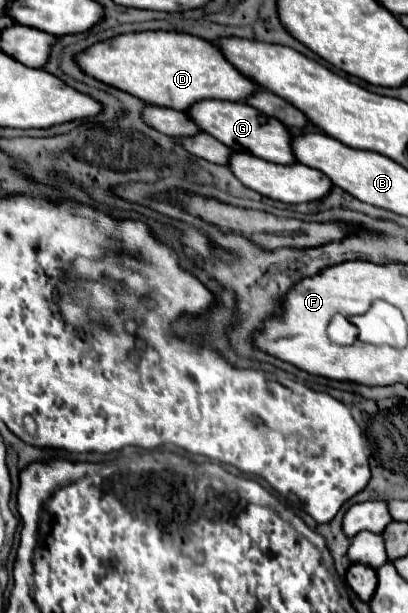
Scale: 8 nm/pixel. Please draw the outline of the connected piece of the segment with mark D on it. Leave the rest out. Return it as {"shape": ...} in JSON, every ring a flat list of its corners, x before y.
{"shape":[[181,32,119,34,77,52,75,62,85,74,107,86,137,96,145,104,181,112,185,112,193,102,205,98,243,102,243,98,257,90,255,82,231,68,225,56,219,56,219,48,215,44]]}

